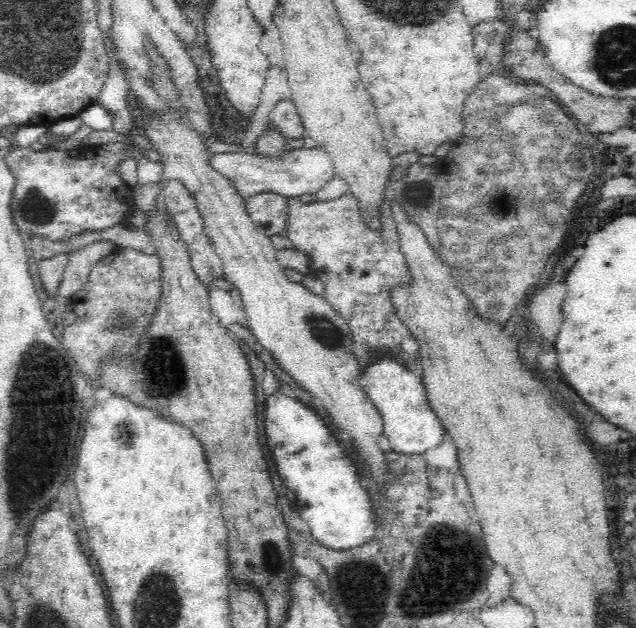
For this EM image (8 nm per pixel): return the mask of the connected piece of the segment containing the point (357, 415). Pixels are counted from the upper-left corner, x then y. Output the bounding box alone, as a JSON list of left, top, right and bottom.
[133,32,391,484]

